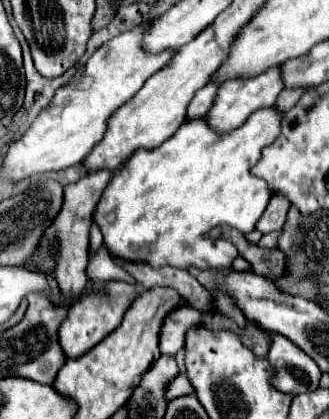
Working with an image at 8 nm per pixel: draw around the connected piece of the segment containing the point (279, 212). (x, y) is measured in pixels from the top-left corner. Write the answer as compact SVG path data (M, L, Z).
M272 196L266 212L262 214L262 218L256 222L256 230L262 234L274 232L274 230L282 230L286 214L288 214L288 198L286 196Z

